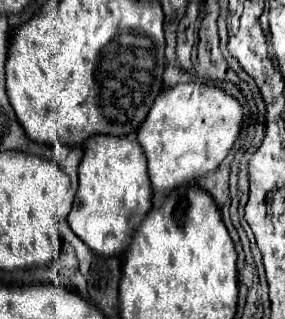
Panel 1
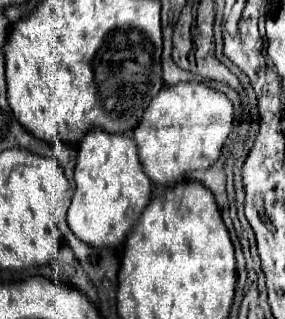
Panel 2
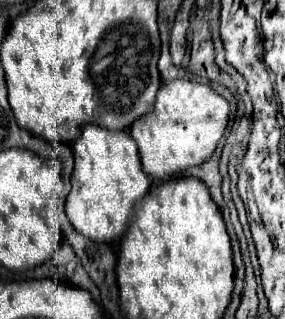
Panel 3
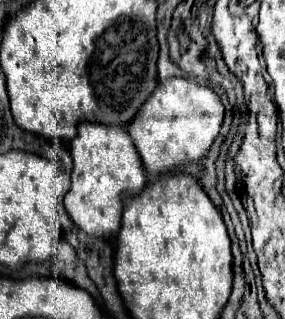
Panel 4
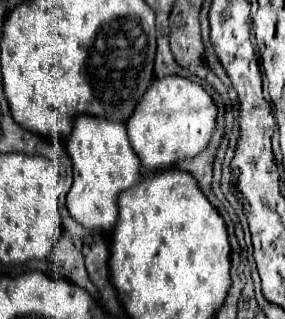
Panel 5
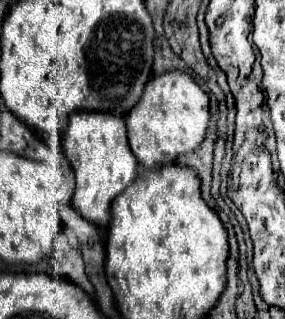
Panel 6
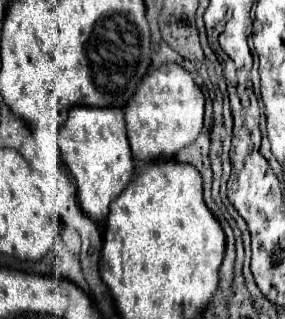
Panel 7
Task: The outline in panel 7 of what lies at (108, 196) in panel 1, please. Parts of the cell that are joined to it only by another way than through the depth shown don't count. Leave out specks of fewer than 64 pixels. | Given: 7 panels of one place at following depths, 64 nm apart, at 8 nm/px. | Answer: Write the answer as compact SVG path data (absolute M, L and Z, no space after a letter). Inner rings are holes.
M74 106L58 130L58 144L62 150L62 162L70 168L76 180L80 208L94 220L104 220L108 216L110 202L128 186L134 170L124 112L120 108Z

